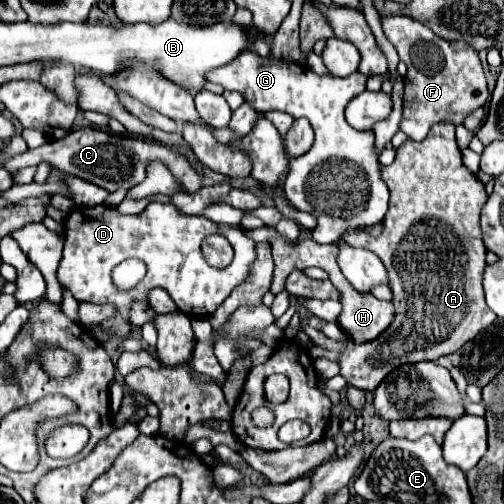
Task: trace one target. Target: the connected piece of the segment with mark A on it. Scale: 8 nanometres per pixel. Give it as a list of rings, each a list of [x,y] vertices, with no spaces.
[[[442,121],[442,125],[434,125],[434,129],[430,129],[424,141],[416,143],[408,139],[396,151],[394,163],[388,167],[380,167],[380,175],[390,189],[390,207],[382,221],[380,235],[374,237],[364,227],[358,227],[350,233],[344,233],[344,241],[356,247],[370,249],[384,263],[388,271],[392,303],[396,309],[394,321],[380,337],[362,345],[356,345],[352,341],[332,341],[310,325],[302,327],[302,331],[306,331],[314,345],[338,353],[340,375],[348,381],[348,385],[362,391],[374,391],[380,385],[380,381],[398,365],[436,361],[442,355],[458,351],[464,343],[474,339],[482,329],[496,321],[496,315],[484,301],[482,289],[482,273],[486,269],[486,247],[480,239],[480,211],[488,195],[484,191],[484,185],[476,179],[476,175],[472,175],[462,165],[460,149],[454,137],[454,125],[450,125],[450,121]]]

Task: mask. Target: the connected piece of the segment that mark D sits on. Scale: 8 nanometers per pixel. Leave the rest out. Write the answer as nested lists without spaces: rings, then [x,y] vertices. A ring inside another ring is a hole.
[[[151,202],[138,215],[120,215],[116,209],[106,205],[76,209],[68,215],[64,237],[64,257],[58,267],[60,285],[78,301],[114,303],[118,307],[118,319],[102,323],[102,327],[106,333],[116,333],[118,337],[126,337],[130,331],[130,303],[134,299],[146,301],[146,293],[150,289],[162,287],[167,290],[178,309],[186,315],[208,317],[242,281],[246,281],[246,277],[250,277],[250,265],[256,261],[256,243],[240,225],[218,225],[206,217],[182,215],[168,203]],[[210,233],[226,235],[234,247],[234,261],[224,271],[208,267],[202,259],[200,243]],[[126,257],[138,257],[148,267],[148,273],[140,283],[140,291],[118,291],[112,283],[112,267]]]

